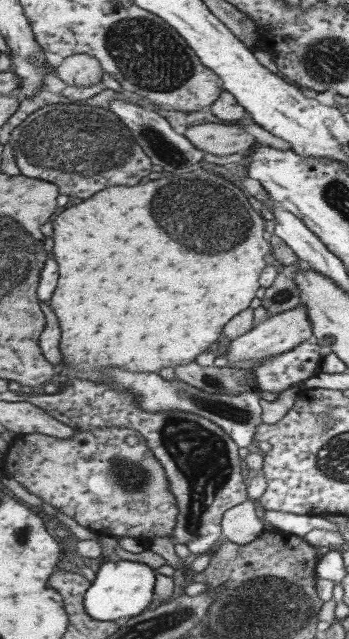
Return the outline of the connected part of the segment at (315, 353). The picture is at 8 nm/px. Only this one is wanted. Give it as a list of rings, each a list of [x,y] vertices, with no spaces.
[[[315,340],[303,342],[283,354],[264,359],[264,363],[249,370],[256,378],[253,393],[277,392],[278,394],[319,372],[321,347]]]

